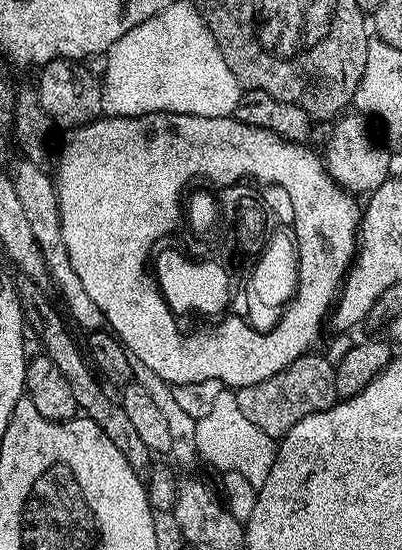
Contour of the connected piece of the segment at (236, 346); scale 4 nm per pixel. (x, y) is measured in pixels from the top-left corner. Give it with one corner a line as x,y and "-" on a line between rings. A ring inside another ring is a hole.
142,114
140,118
114,118
112,116
101,116
96,121
89,122
85,126
78,127
75,132
68,136
69,143
61,150
61,175
56,175
55,186
59,191
59,201
61,203
61,226
71,226
73,230
79,230
83,234
83,242
85,242
85,254
89,260
89,274
87,274
87,285
85,290
91,290
95,294
95,300
99,300
97,307
101,309
102,319
107,320
107,326
112,333
117,335
121,342
124,342
126,349
131,351
132,357
147,364
151,368
151,372
155,372
164,382
170,384
180,384
183,382
198,382
199,380
219,380
223,384
233,384
229,382
237,382
236,384
252,384
262,382
271,376
275,376
284,366
293,363
293,359
310,353
314,349
313,346
317,342
317,333
321,330
321,325
326,325
327,311
334,305
335,295
342,287
343,272
349,270
351,265
351,256
356,255
358,251
358,225
359,225
359,204
357,206
356,197
351,196
350,192
342,189
337,185
326,173
324,161
310,147
305,144
295,142
287,142
277,134
272,134
270,130
263,128
255,128
254,126
244,126
242,122
230,116
227,118
204,118
203,116
191,116
190,114
-
206,170
212,179
222,180
237,179
243,176
243,172
262,173
262,177
278,179
279,186
285,184
291,190
291,204
295,204
295,240
305,240
307,246
303,246
303,288
311,290
305,298
303,298
303,308
299,308
299,312
295,314
297,322
291,326
288,321
278,330
273,331
273,335
260,337
257,333
252,332
250,326
245,326
242,322
233,322
227,328
218,328
215,336
199,336
197,338
189,338
189,342
181,342
181,338
177,338
177,330
171,328
171,317
169,313
163,310
163,304
156,299
153,285
145,279
145,270
141,270
141,262
145,262
145,250
147,244
154,240
155,236
163,233
163,228
171,225
171,219
178,211
175,197
178,195
178,189
182,183
186,183
186,179
190,179
195,172

